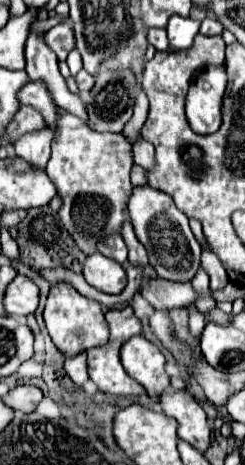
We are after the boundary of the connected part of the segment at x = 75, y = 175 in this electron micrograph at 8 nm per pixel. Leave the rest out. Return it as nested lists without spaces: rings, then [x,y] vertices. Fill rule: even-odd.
[[[58,110],[58,128],[46,174],[62,198],[58,210],[60,224],[86,256],[96,250],[102,238],[108,238],[122,228],[126,220],[126,204],[132,192],[132,164],[132,146],[122,134],[96,132],[86,122],[78,120],[78,116]]]

